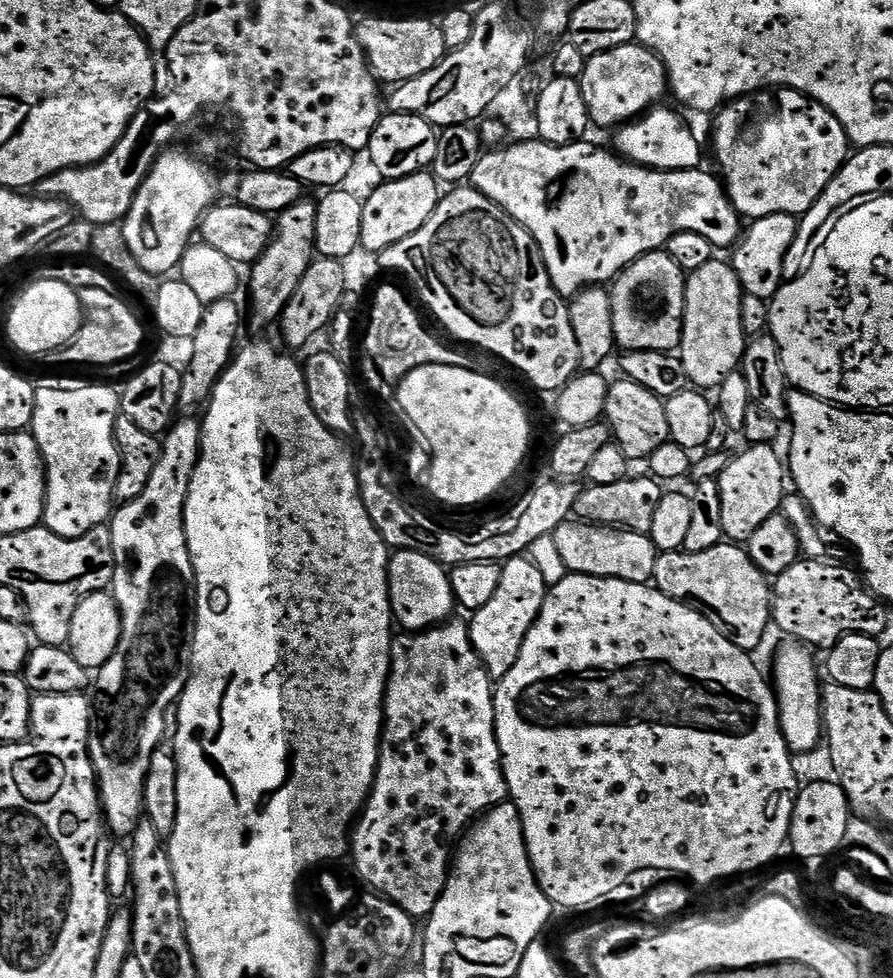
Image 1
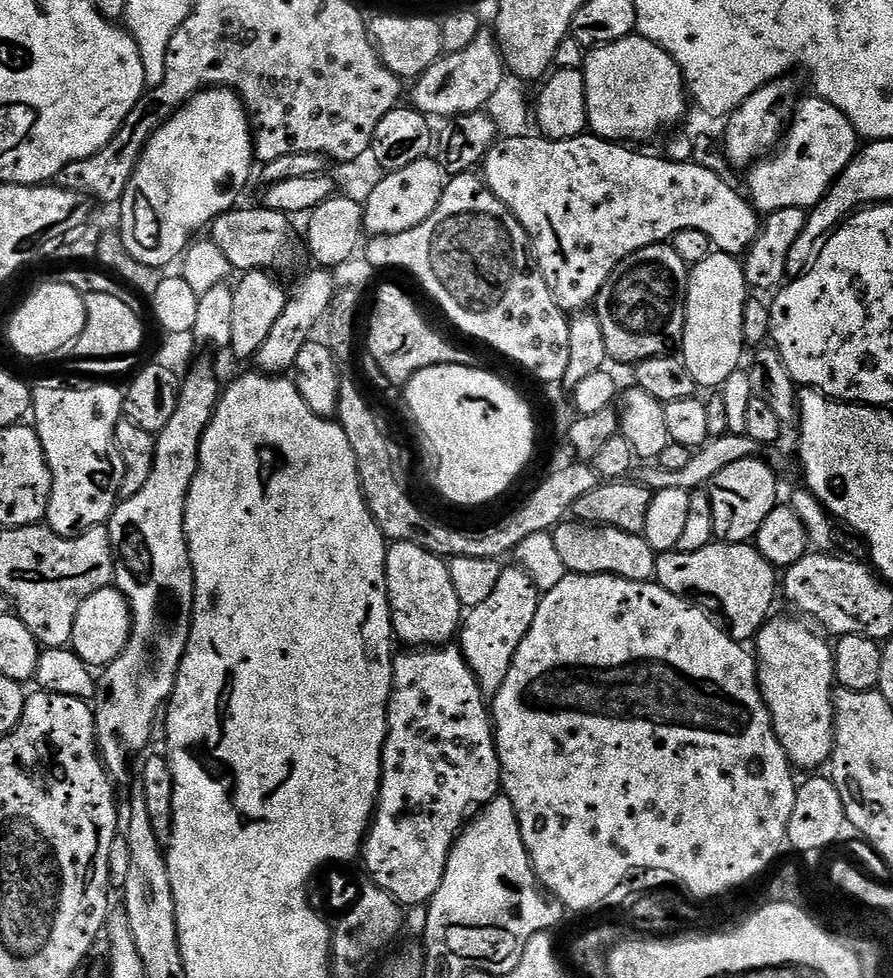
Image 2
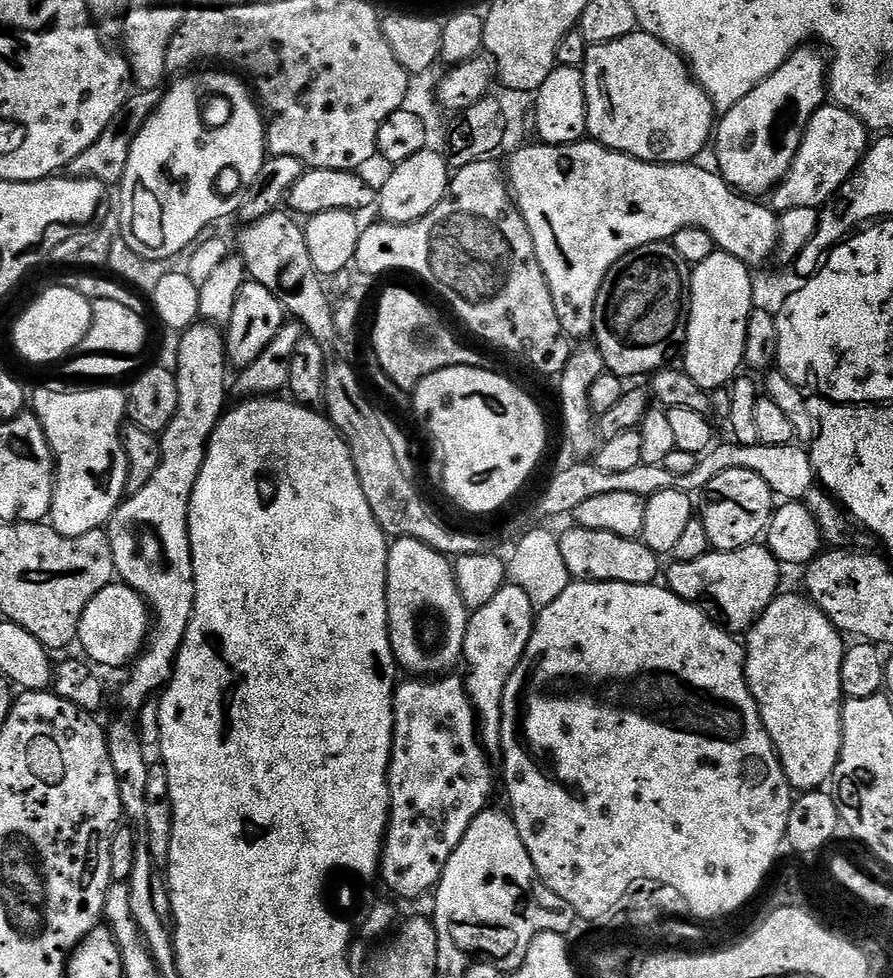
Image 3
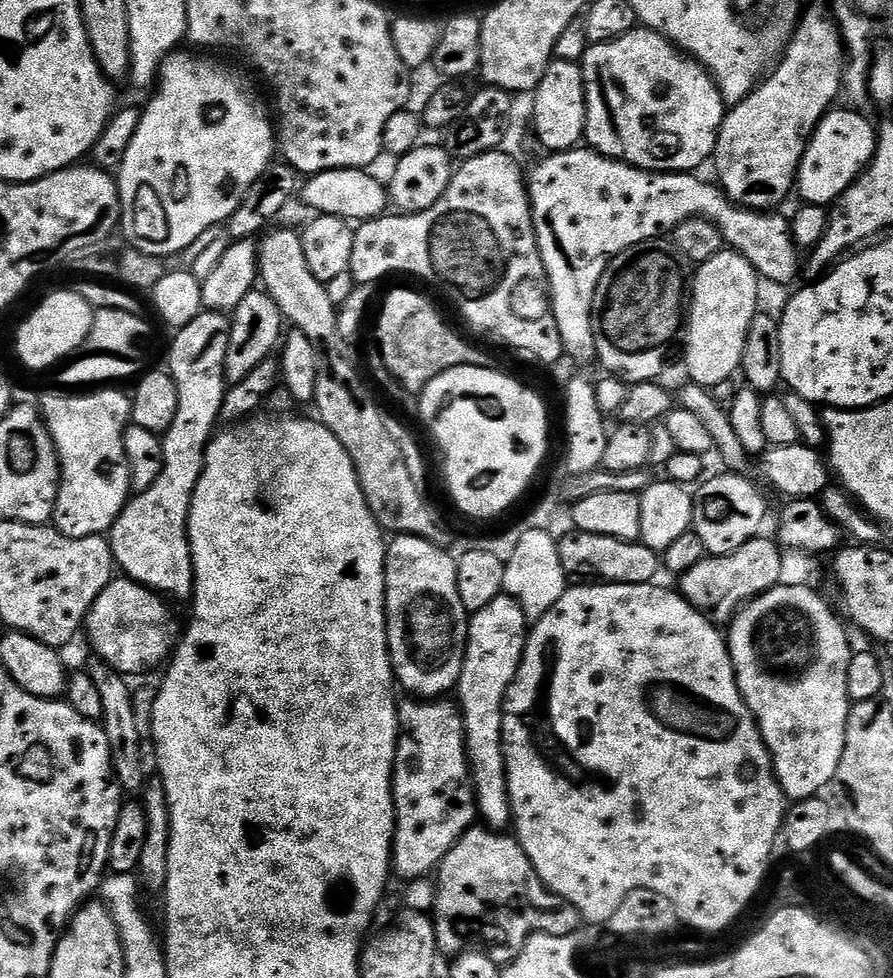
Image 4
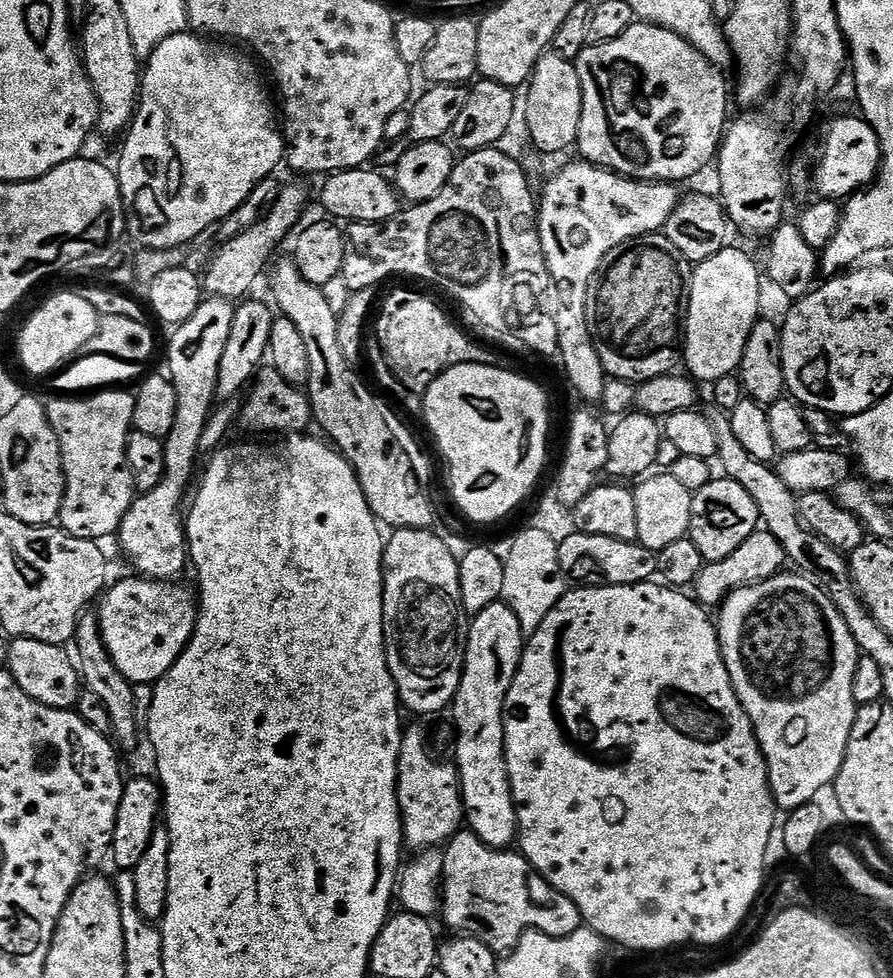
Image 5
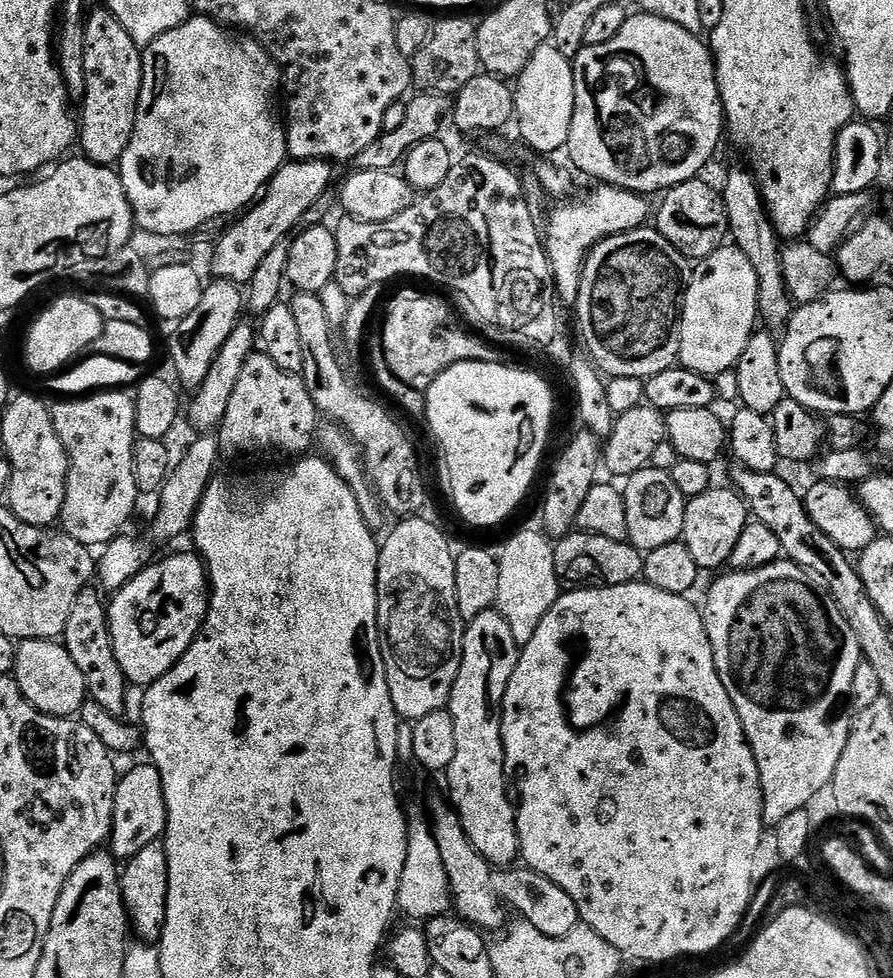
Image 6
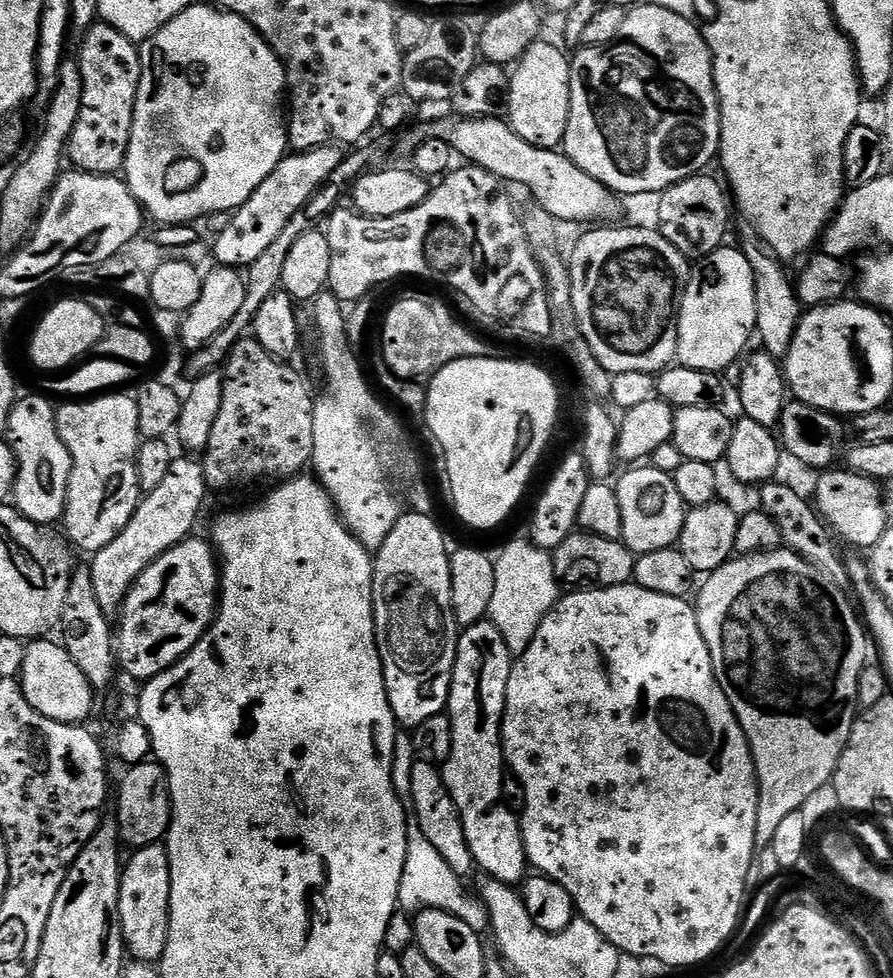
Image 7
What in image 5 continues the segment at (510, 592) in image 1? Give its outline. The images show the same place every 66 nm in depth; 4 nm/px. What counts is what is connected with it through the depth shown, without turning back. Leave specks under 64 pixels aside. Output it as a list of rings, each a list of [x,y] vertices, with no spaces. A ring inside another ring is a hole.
[[[497,602],[486,606],[486,610],[482,610],[479,614],[471,617],[470,623],[466,628],[466,639],[463,641],[464,650],[464,669],[462,670],[462,678],[460,685],[456,691],[456,698],[450,705],[450,713],[456,719],[456,757],[454,763],[456,772],[460,775],[460,796],[464,800],[464,818],[467,827],[483,842],[485,846],[493,850],[508,850],[517,843],[518,829],[516,827],[516,804],[512,800],[512,787],[510,786],[510,778],[508,777],[508,767],[506,766],[506,754],[504,753],[504,703],[506,702],[506,694],[510,690],[510,686],[516,677],[516,671],[520,665],[520,659],[524,653],[526,643],[526,635],[522,626],[519,625],[518,618],[515,617],[514,610],[505,602]]]

